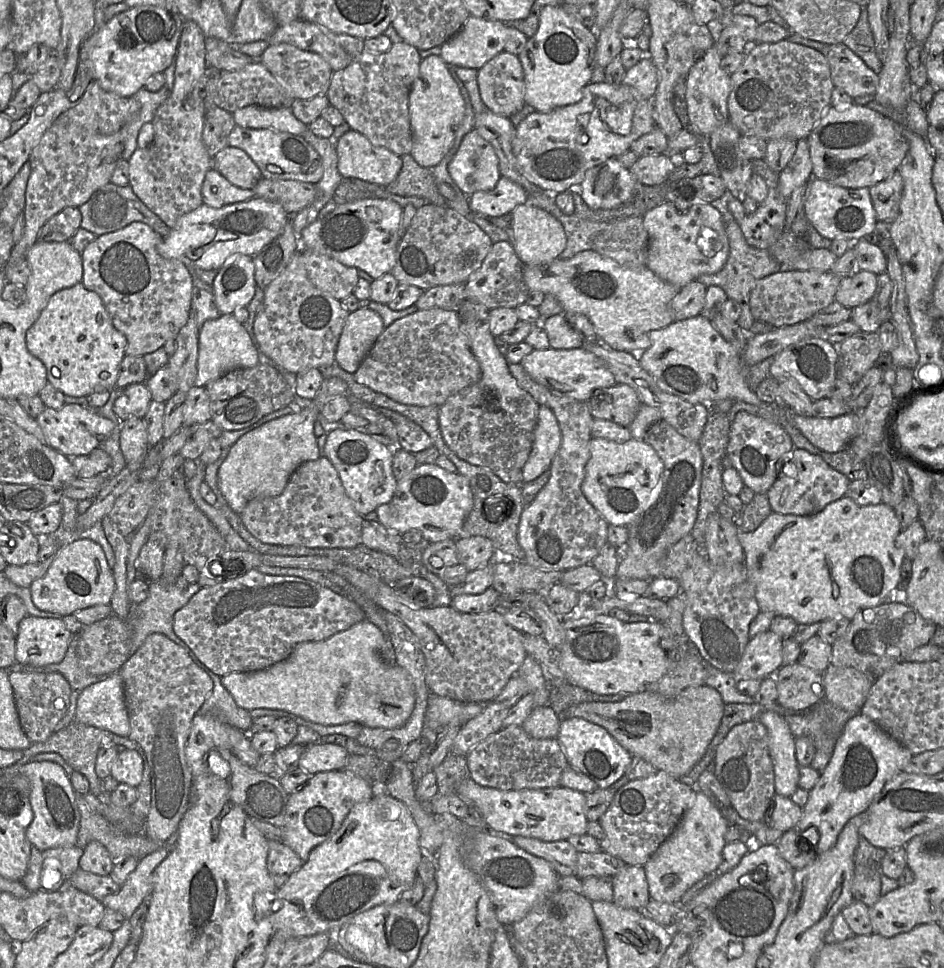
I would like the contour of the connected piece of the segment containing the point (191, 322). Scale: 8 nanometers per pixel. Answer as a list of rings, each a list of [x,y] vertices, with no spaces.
[[[192,314],[180,329],[177,337],[177,348],[169,358],[169,367],[175,373],[178,391],[188,393],[195,386],[197,377],[199,332]]]

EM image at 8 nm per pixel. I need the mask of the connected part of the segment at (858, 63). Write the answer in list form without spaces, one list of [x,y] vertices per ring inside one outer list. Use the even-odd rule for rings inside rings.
[[[845,44],[829,45],[826,58],[834,87],[842,89],[853,99],[876,93],[879,74]]]

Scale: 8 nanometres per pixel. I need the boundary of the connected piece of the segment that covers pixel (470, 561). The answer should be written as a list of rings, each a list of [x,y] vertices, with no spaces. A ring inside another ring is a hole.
[[[484,536],[456,539],[456,547],[459,563],[469,572],[491,563],[499,554],[494,543]]]

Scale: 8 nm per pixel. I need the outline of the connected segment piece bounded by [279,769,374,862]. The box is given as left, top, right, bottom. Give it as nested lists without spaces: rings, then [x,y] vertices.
[[[345,769],[322,771],[289,795],[285,822],[281,828],[282,842],[307,861],[311,851],[335,834],[352,807],[373,797],[372,784]]]

